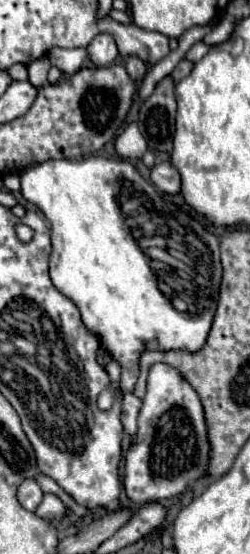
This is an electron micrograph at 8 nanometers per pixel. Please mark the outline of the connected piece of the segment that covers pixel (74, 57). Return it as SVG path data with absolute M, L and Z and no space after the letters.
M55 47L53 51L49 51L47 57L49 57L51 65L55 65L57 69L61 69L67 75L73 75L83 67L83 63L87 59L87 49L85 47L77 47L77 49Z

